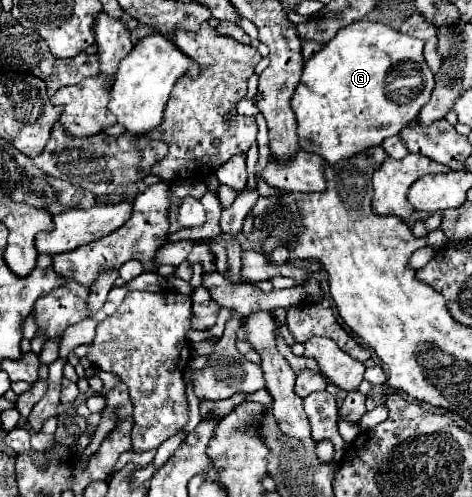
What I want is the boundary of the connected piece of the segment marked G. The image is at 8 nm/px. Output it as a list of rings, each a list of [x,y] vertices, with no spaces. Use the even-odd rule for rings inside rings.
[[[355,21],[335,35],[319,53],[313,55],[303,67],[301,81],[291,99],[291,109],[297,117],[299,147],[309,153],[321,155],[329,165],[341,159],[351,159],[357,153],[381,145],[415,119],[421,107],[429,101],[435,81],[433,73],[423,59],[423,41],[397,33],[383,23]]]

